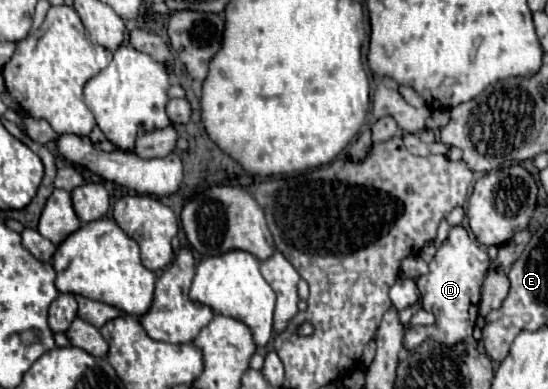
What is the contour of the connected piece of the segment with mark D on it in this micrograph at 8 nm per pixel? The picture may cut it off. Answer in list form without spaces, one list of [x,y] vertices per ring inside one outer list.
[[[456,226],[450,230],[450,236],[438,248],[434,260],[430,262],[430,272],[416,280],[420,296],[422,296],[422,306],[424,310],[436,316],[436,322],[432,326],[408,328],[404,336],[404,346],[408,352],[414,352],[426,340],[452,346],[472,336],[476,316],[478,316],[478,302],[472,300],[472,294],[474,296],[480,294],[489,266],[490,258],[484,246],[470,238],[462,226]]]

